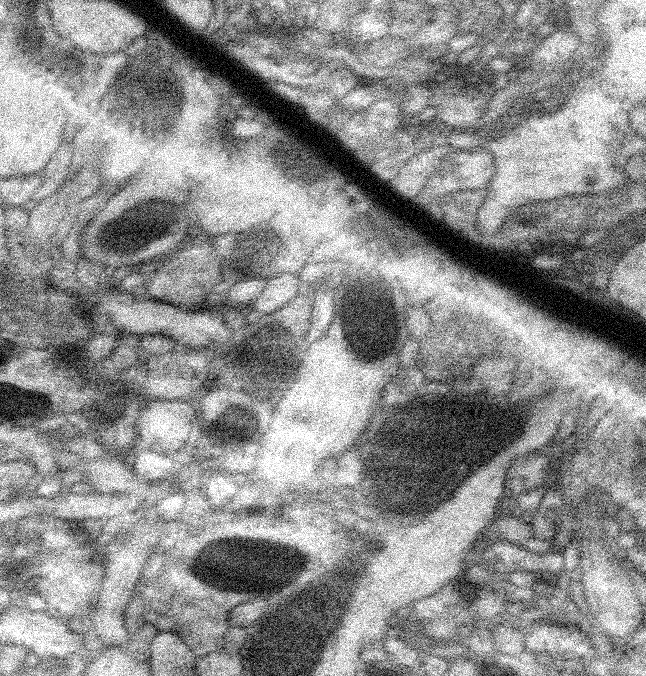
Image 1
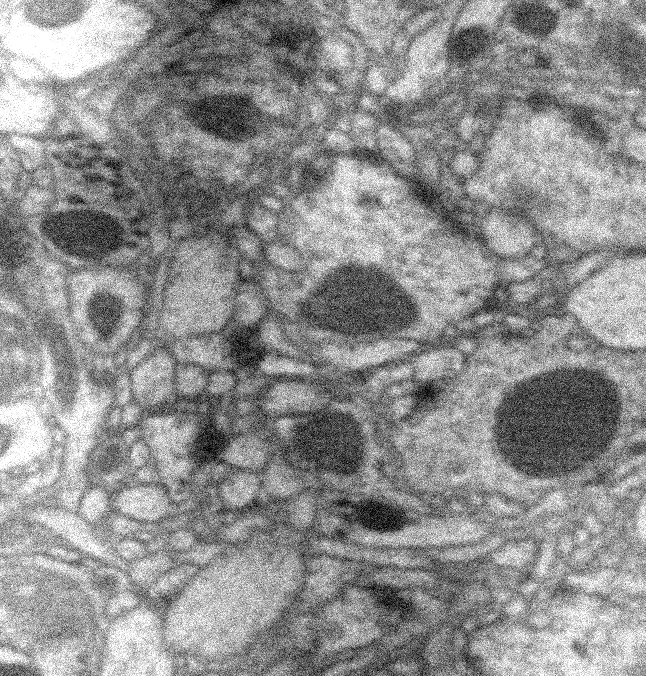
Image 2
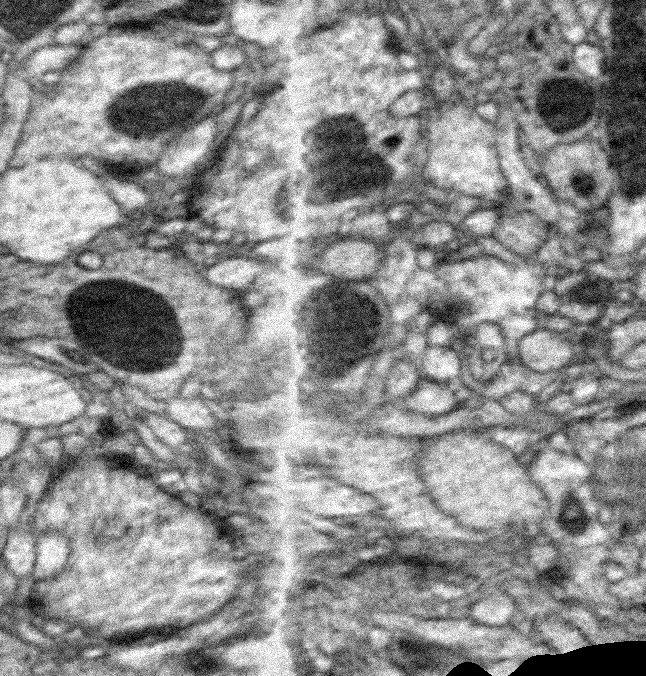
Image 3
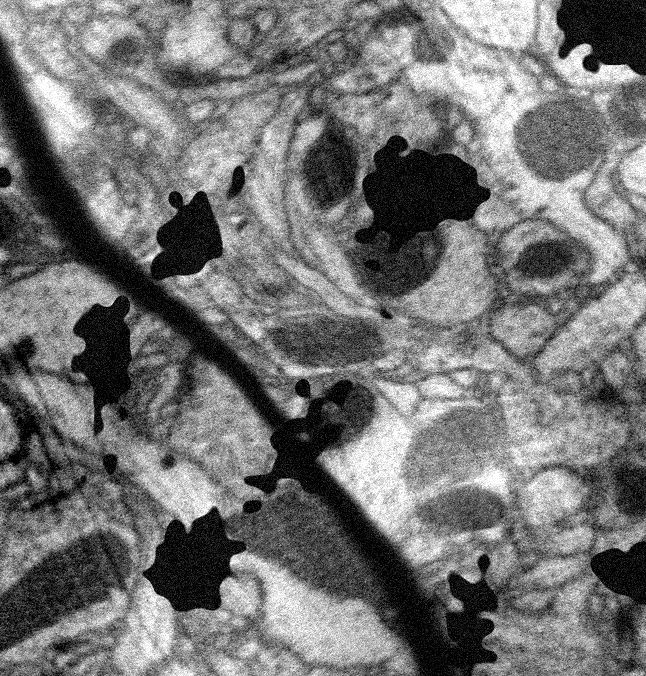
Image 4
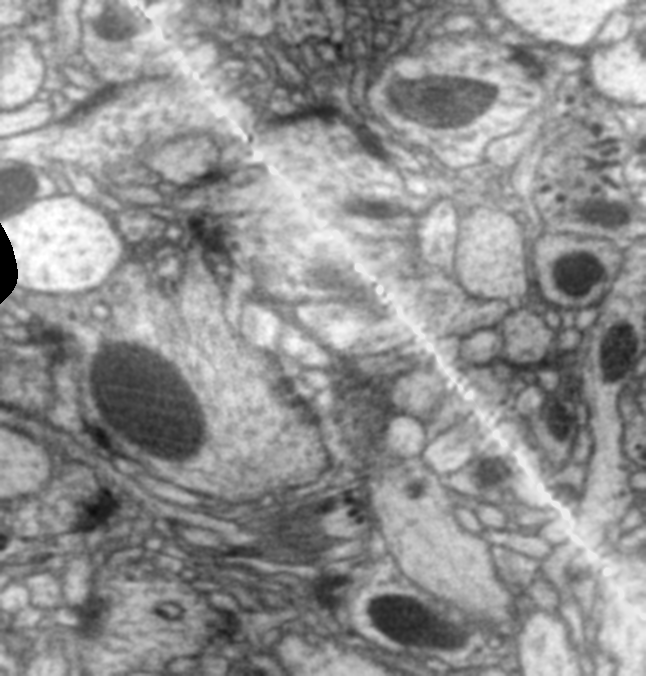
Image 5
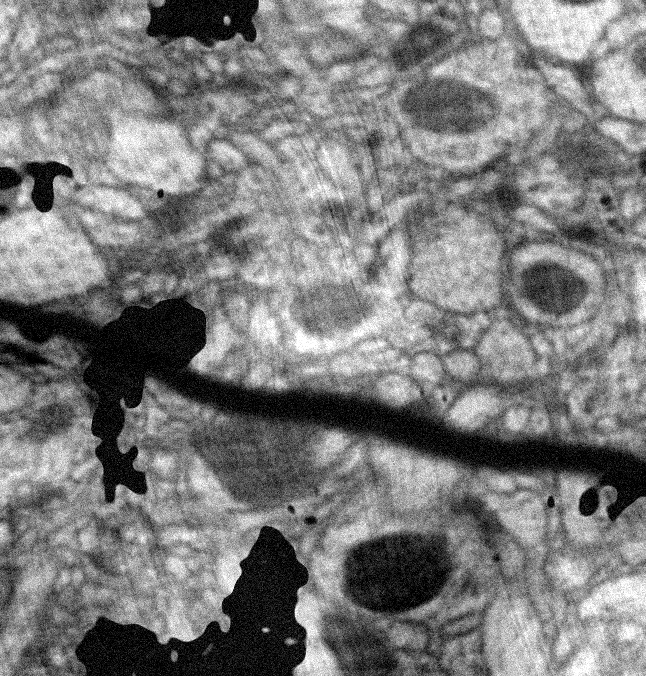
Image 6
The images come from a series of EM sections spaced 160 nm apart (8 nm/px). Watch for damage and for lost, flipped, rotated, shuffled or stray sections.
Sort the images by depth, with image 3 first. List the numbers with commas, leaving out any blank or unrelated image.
3, 2, 5, 6, 1, 4

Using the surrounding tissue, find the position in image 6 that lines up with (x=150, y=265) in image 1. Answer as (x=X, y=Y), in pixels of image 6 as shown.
(x=533, y=322)

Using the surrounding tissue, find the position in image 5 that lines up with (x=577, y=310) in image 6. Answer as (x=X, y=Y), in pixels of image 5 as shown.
(x=592, y=282)

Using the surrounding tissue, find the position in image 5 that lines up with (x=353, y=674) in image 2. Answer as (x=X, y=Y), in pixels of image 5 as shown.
(x=349, y=654)

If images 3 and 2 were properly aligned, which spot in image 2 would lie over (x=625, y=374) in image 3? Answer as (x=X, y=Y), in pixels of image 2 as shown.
(x=67, y=530)

